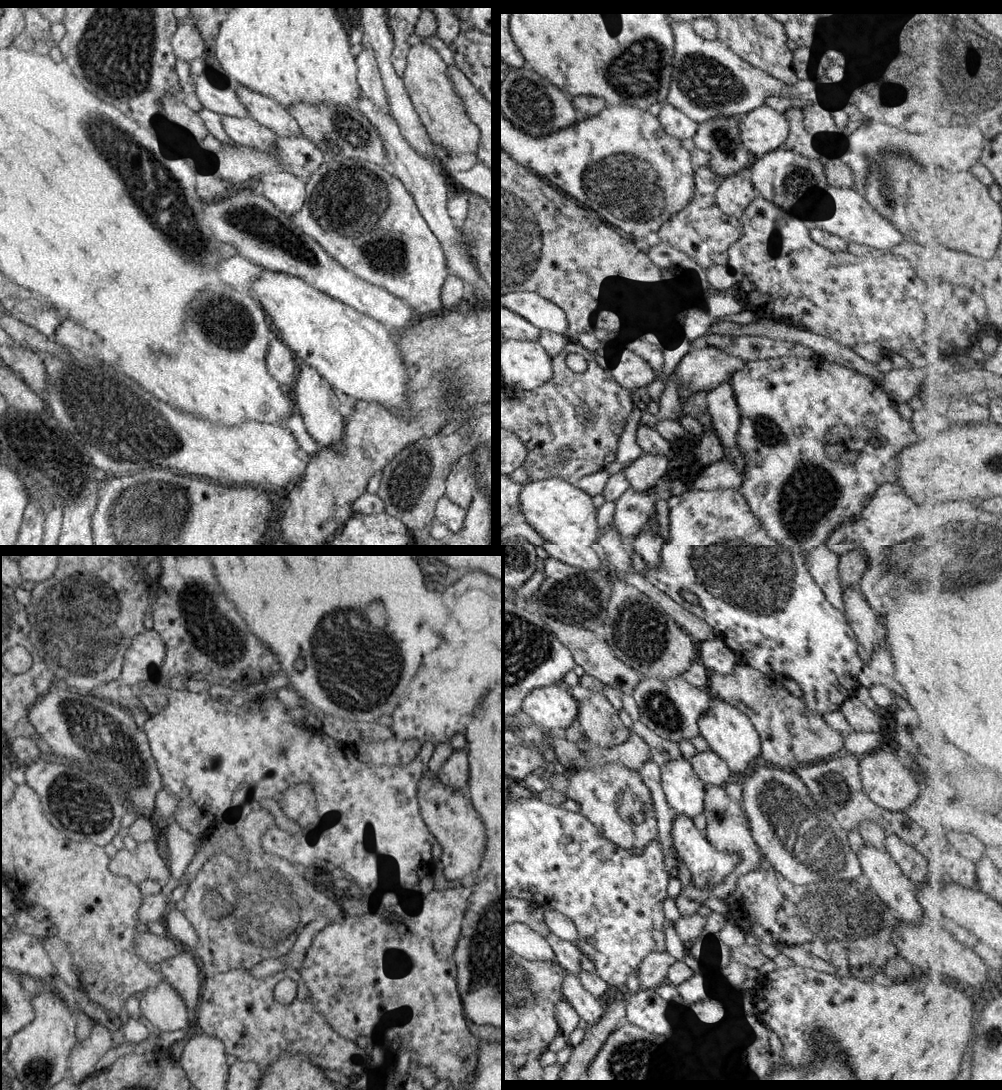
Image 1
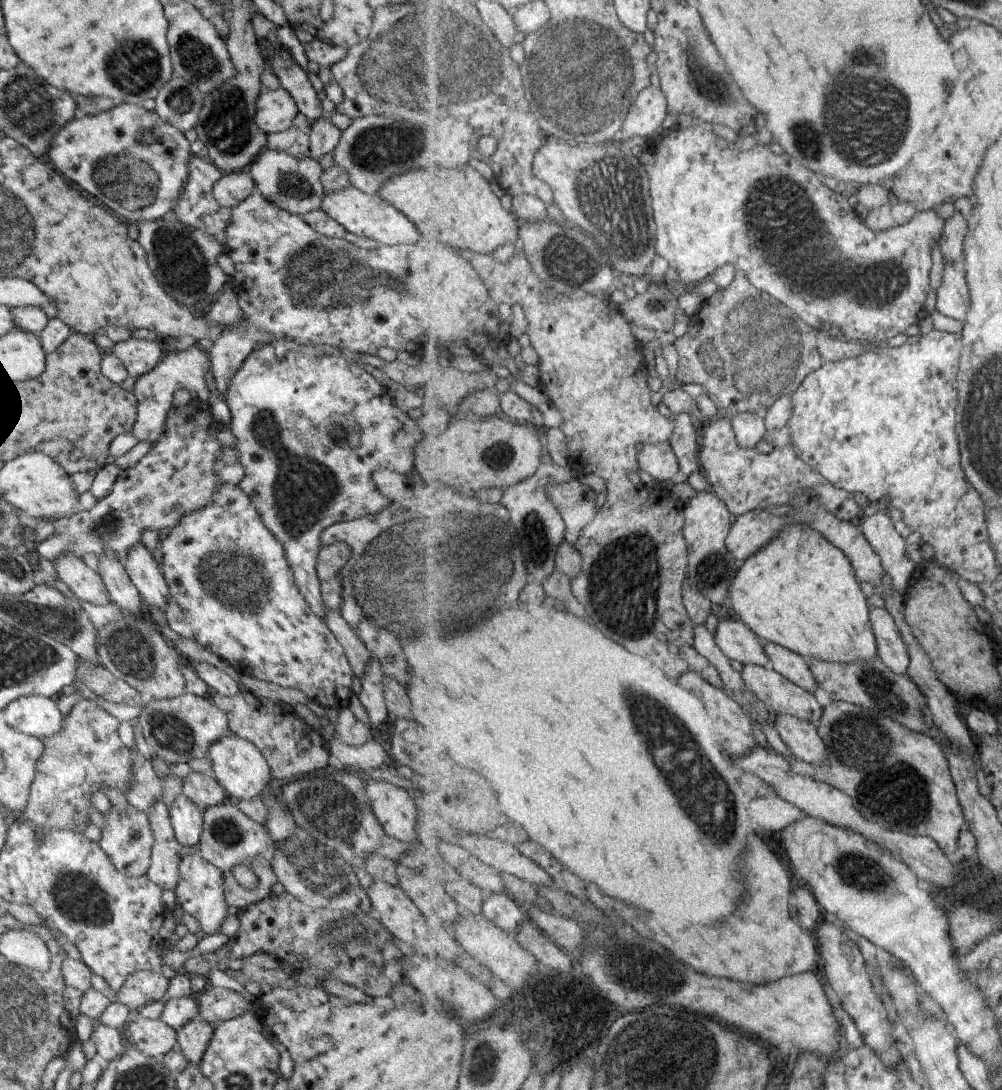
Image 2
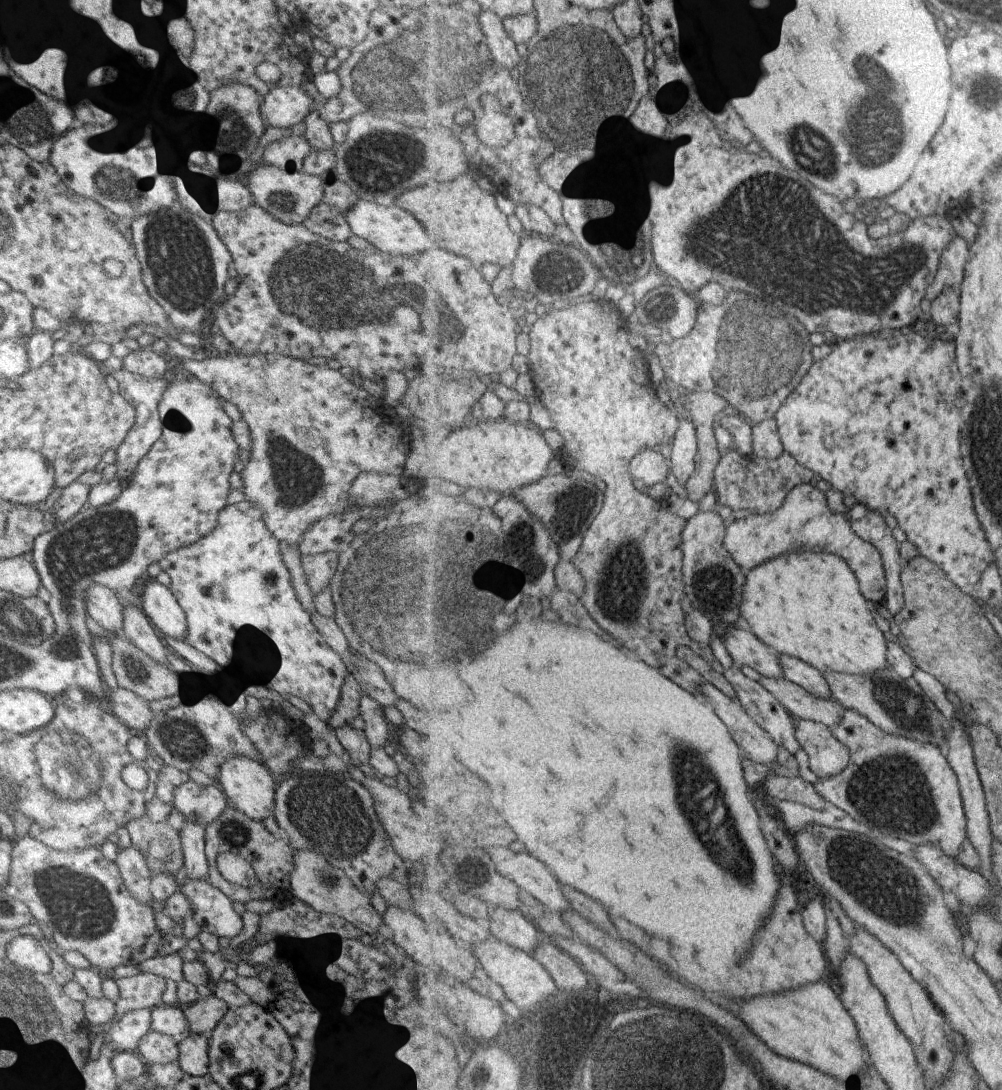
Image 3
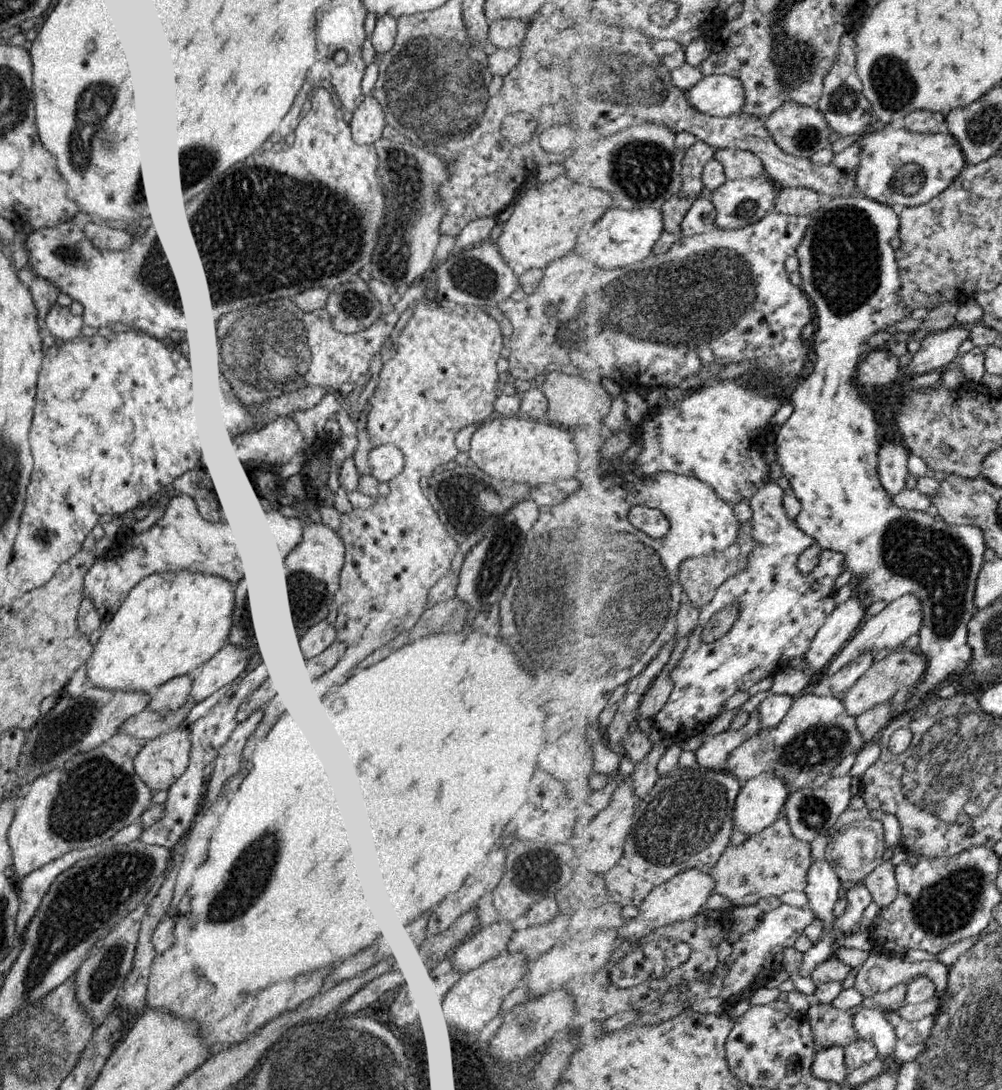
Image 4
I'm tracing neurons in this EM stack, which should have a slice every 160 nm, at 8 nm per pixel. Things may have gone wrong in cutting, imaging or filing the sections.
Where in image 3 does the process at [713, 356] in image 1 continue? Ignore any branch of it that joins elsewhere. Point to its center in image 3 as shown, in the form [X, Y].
[143, 394]

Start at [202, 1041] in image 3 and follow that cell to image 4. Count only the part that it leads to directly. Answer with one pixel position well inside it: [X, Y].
[829, 1065]

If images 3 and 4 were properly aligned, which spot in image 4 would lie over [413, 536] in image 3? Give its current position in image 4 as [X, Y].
[604, 531]

